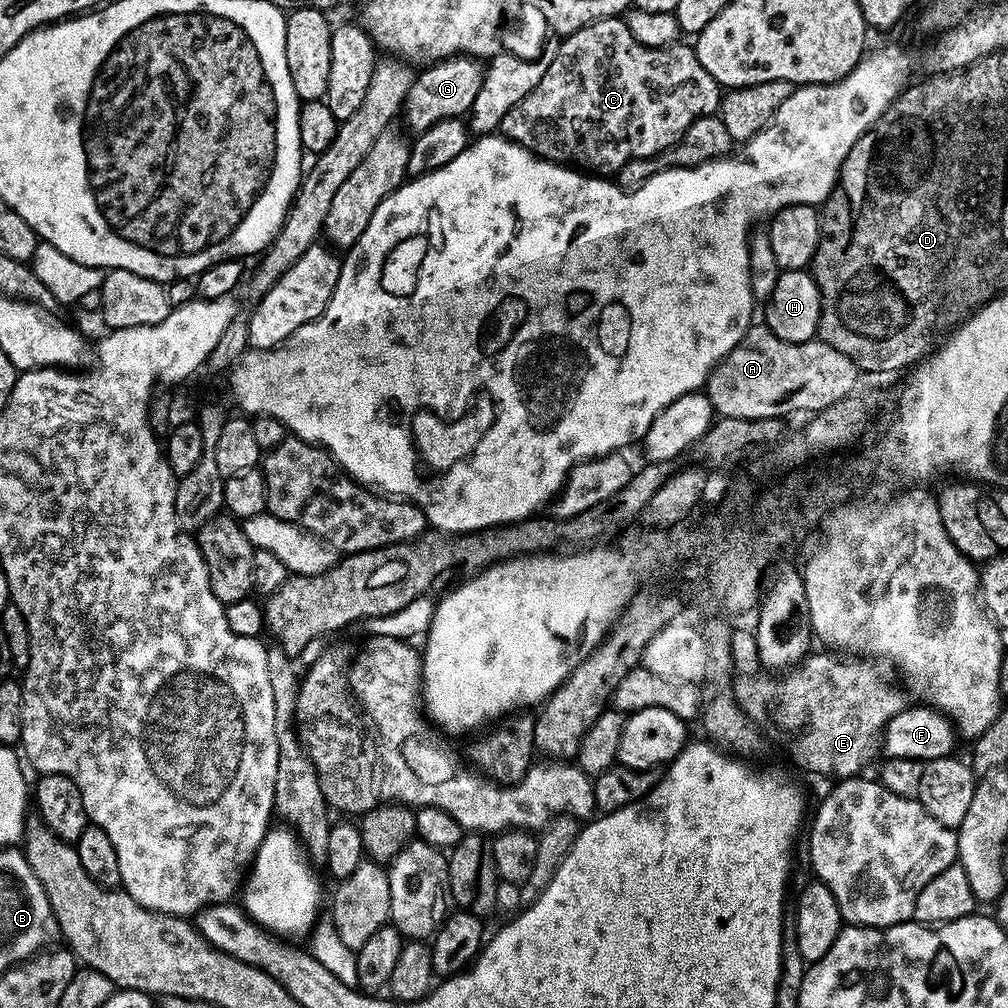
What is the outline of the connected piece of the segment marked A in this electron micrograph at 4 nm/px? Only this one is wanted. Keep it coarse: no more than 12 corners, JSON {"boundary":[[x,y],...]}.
{"boundary":[[748,327],[708,375],[720,418],[815,414],[857,391],[826,341]]}

